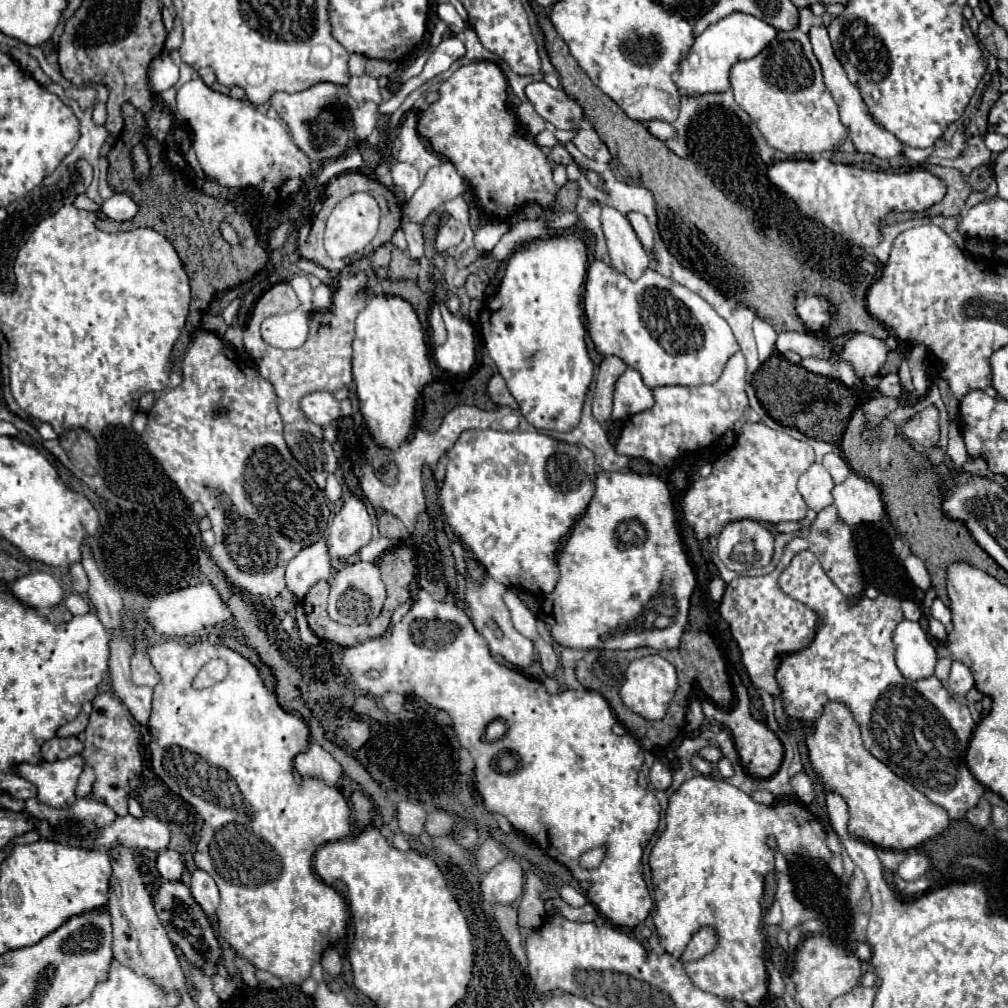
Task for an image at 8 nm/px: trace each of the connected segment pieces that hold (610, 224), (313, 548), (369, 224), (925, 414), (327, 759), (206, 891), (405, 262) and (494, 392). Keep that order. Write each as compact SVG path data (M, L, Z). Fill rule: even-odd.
M605 206L601 214L601 224L607 238L611 266L617 272L625 274L629 280L637 280L649 268L651 260L627 216L623 216L615 208Z
M327 534L317 540L315 544L307 546L301 550L287 566L285 580L287 588L301 600L305 598L305 590L313 586L313 582L327 580L333 572L331 558L329 558L329 548L327 548Z
M357 192L351 194L347 198L343 198L331 212L329 220L327 220L327 228L325 228L325 252L333 258L333 260L341 260L347 256L353 256L357 252L363 250L363 246L367 246L375 234L377 234L377 226L379 226L379 206L375 202L373 196Z
M935 406L923 410L921 414L913 416L901 426L901 432L907 434L911 440L923 444L923 446L933 446L939 438L939 412Z
M309 742L309 748L295 758L295 768L301 776L317 776L329 782L329 786L337 786L337 780L343 774L341 764L317 742Z
M195 870L191 874L191 896L199 902L199 906L207 916L215 914L219 906L219 890L215 880L207 872Z
M393 250L391 264L389 264L389 278L391 280L415 280L419 272L419 262L413 260L403 250Z
M495 374L495 376L489 380L489 384L487 384L487 396L489 396L495 404L499 404L499 406L511 406L511 408L517 408L515 398L513 398L511 392L507 390L505 380L503 380L499 374Z

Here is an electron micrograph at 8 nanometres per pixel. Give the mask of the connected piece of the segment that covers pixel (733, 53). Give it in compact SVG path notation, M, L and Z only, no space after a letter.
M733 12L725 18L721 18L715 24L709 24L701 36L695 38L687 58L681 62L681 70L675 72L673 80L679 88L681 96L701 96L701 94L711 94L711 92L727 92L731 86L727 84L729 70L735 62L749 60L757 56L773 38L777 30L769 26L767 22L743 14L743 12Z

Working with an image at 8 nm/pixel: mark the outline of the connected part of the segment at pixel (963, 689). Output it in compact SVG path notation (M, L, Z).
M953 662L951 676L949 676L949 688L957 696L965 696L973 688L973 676L963 662Z

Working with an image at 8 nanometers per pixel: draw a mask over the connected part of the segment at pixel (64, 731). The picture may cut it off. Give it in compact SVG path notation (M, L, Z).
M81 712L81 714L79 714L75 720L71 720L71 722L63 724L63 726L57 730L57 736L59 736L59 738L67 738L67 736L79 736L79 734L85 730L87 722L89 722L89 716L87 716L85 712Z

